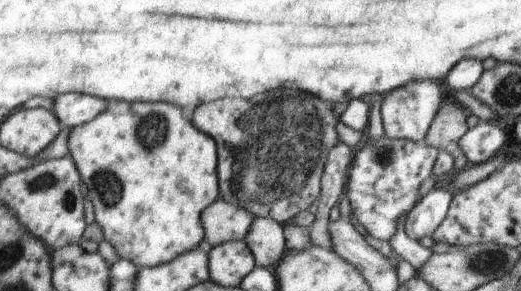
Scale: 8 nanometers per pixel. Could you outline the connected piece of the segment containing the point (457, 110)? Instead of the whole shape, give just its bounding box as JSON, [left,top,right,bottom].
[423,98,470,172]

